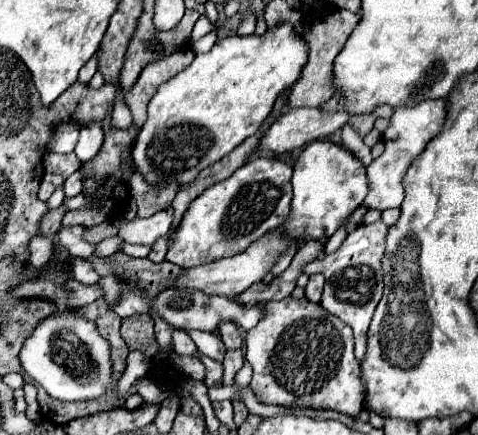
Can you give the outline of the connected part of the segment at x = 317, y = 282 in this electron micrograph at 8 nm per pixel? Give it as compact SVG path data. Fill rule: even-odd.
M321 273L311 275L311 277L309 277L309 283L307 283L307 287L305 287L305 297L307 297L309 301L313 301L313 303L319 303L321 291L323 291L323 283L325 283L325 277L323 277Z

